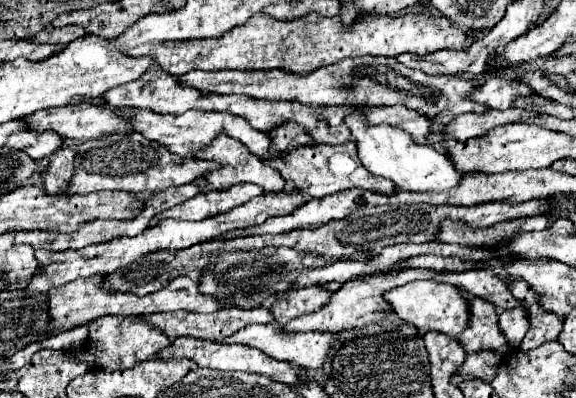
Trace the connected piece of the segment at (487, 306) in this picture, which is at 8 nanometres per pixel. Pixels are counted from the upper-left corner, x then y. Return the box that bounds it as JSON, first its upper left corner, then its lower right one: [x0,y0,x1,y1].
[460,294,514,354]

